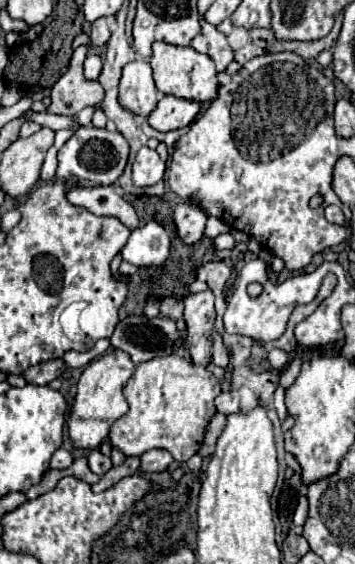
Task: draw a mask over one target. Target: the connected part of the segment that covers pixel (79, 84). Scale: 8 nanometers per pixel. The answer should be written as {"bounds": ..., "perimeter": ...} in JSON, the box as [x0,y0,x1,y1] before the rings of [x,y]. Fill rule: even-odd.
{"bounds":[47,32,105,116],"perimeter":[[[85,32],[73,42],[73,58],[67,72],[53,84],[51,88],[51,104],[47,106],[49,114],[73,116],[87,106],[97,108],[103,102],[105,90],[99,82],[89,82],[83,76],[83,62],[87,58],[89,35]],[[85,44],[85,46],[81,46]],[[79,46],[79,48],[77,48]]]}

